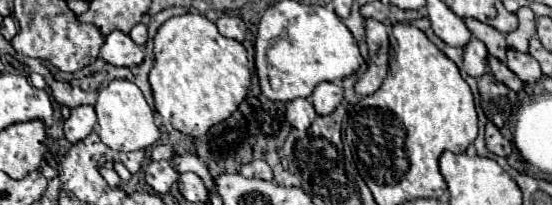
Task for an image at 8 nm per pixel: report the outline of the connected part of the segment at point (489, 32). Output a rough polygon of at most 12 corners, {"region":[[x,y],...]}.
{"region":[[465,18],[469,32],[491,56],[505,62],[505,34],[473,18]]}

